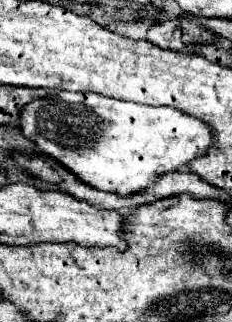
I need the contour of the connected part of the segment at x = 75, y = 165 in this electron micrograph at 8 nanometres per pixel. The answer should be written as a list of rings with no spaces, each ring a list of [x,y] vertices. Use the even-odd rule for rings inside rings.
[[[61,91],[45,99],[31,101],[21,111],[21,129],[25,137],[35,141],[37,149],[75,173],[87,185],[117,195],[135,195],[171,171],[189,171],[193,159],[205,157],[213,147],[211,127],[173,107],[149,107],[133,101],[113,99],[99,93]]]

